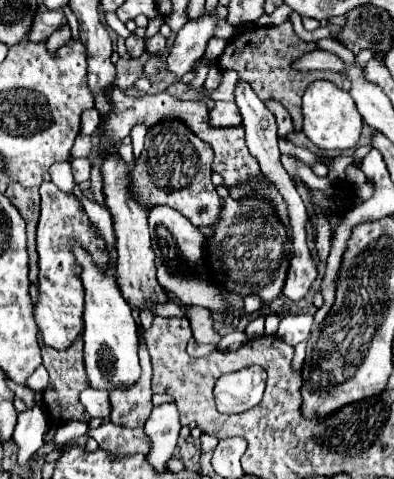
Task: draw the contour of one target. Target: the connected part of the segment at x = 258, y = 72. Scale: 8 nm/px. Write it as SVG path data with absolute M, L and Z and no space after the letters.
M287 20L279 26L257 26L257 28L249 28L243 30L241 34L233 36L225 48L225 52L221 54L221 58L217 60L219 68L233 68L237 70L238 80L247 80L251 84L251 88L261 100L267 98L275 98L279 100L287 112L293 118L293 128L295 132L301 132L301 96L305 92L305 88L313 82L313 80L331 80L335 82L335 86L339 86L341 90L349 90L351 88L351 80L347 78L347 74L335 74L335 72L315 72L309 70L309 74L303 74L301 70L293 68L293 62L297 58L301 58L303 54L317 50L315 42L303 42L295 30L293 24Z

